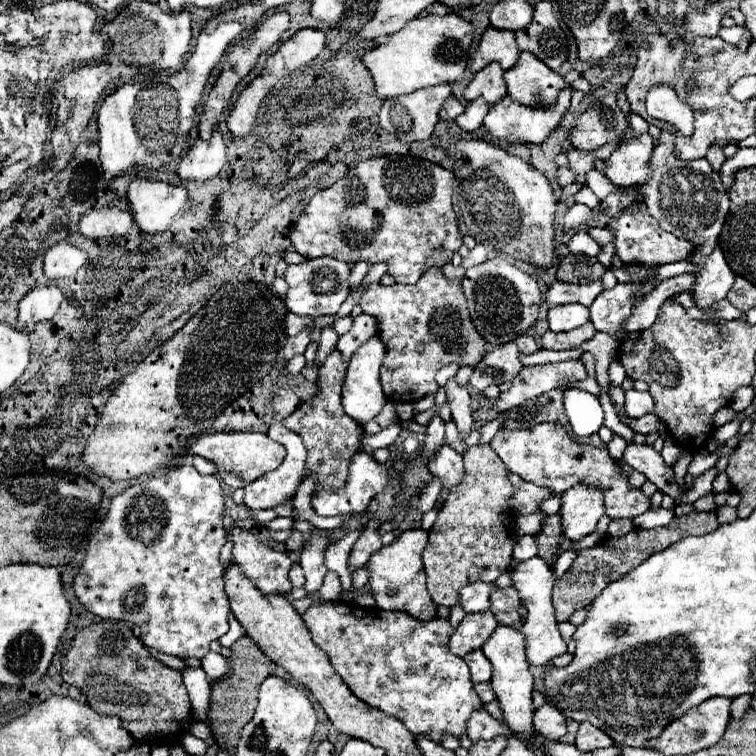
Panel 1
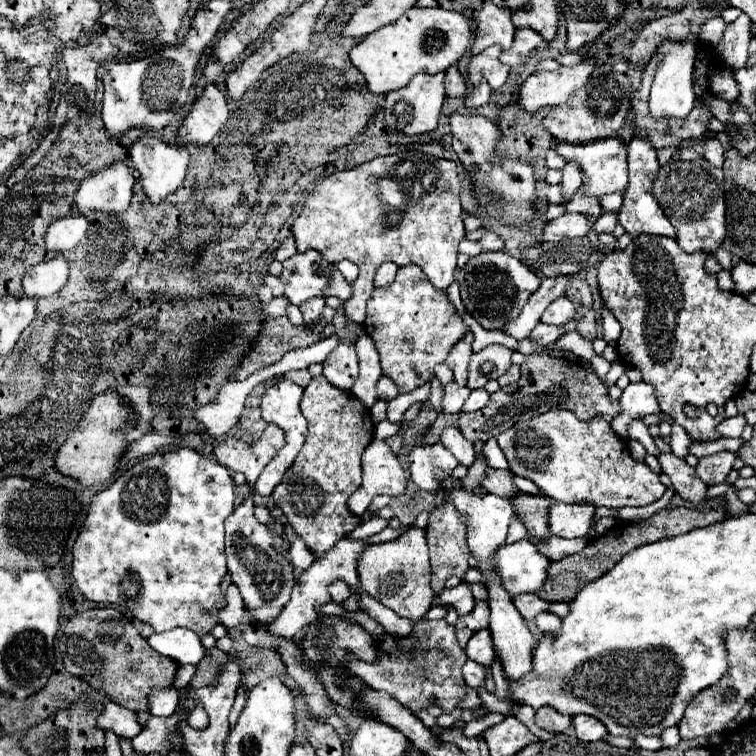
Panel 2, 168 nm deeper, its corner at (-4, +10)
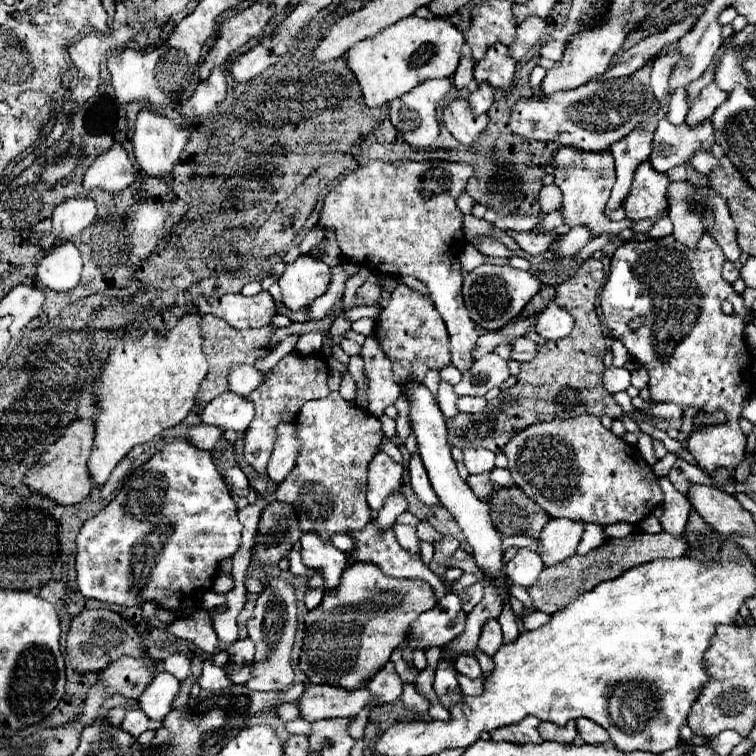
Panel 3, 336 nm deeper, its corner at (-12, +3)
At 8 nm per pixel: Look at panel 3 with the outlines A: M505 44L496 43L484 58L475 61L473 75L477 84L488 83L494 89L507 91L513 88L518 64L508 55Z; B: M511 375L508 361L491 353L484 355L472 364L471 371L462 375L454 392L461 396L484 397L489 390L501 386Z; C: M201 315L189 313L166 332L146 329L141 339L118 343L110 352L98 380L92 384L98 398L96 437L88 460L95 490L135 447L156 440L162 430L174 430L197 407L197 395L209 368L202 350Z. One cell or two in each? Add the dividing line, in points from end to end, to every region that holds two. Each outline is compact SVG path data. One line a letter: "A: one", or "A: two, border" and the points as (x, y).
A: one
B: one
C: one

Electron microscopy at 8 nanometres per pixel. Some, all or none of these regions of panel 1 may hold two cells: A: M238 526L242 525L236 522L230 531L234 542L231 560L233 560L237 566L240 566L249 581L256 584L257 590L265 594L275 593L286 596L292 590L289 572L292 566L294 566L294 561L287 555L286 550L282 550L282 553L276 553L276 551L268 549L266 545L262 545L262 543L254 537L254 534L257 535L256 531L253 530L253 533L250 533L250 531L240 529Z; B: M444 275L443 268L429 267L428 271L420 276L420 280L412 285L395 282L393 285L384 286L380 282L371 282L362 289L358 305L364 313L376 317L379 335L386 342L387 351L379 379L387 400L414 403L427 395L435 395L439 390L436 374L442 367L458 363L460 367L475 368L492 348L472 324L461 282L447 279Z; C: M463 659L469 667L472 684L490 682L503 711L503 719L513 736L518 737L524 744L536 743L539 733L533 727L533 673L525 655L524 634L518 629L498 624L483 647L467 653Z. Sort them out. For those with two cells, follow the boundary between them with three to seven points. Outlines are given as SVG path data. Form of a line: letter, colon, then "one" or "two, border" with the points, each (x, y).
A: one
B: one
C: two, border (481, 649), (491, 665), (489, 681)

